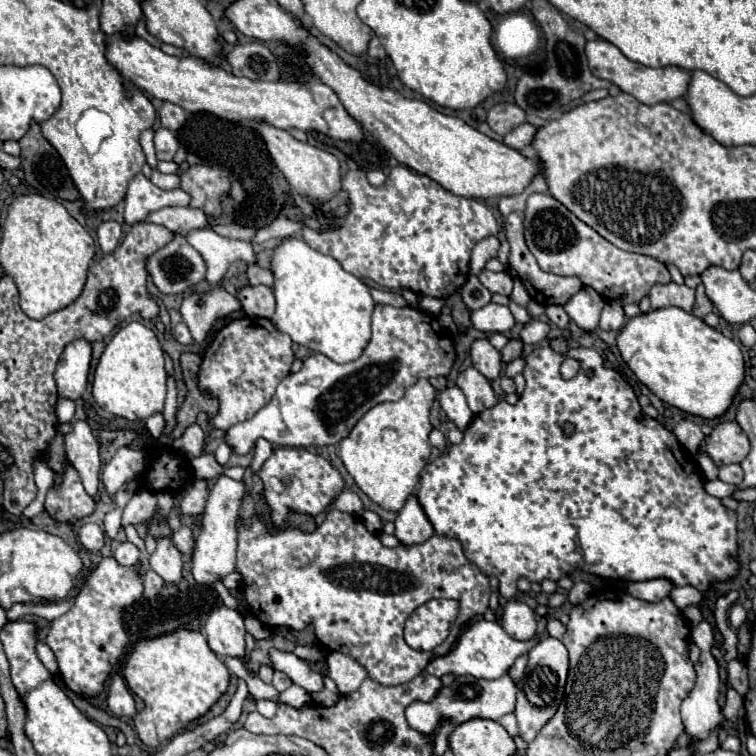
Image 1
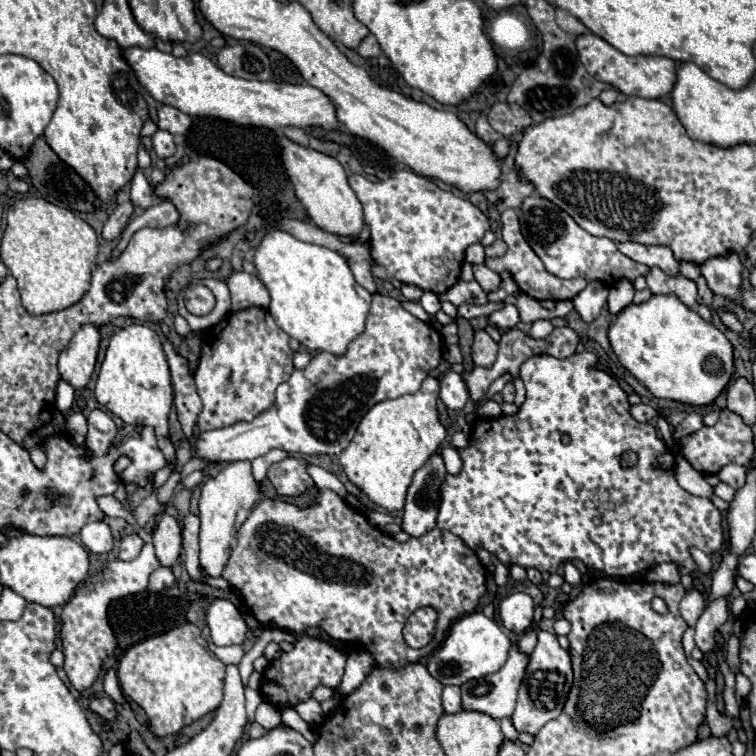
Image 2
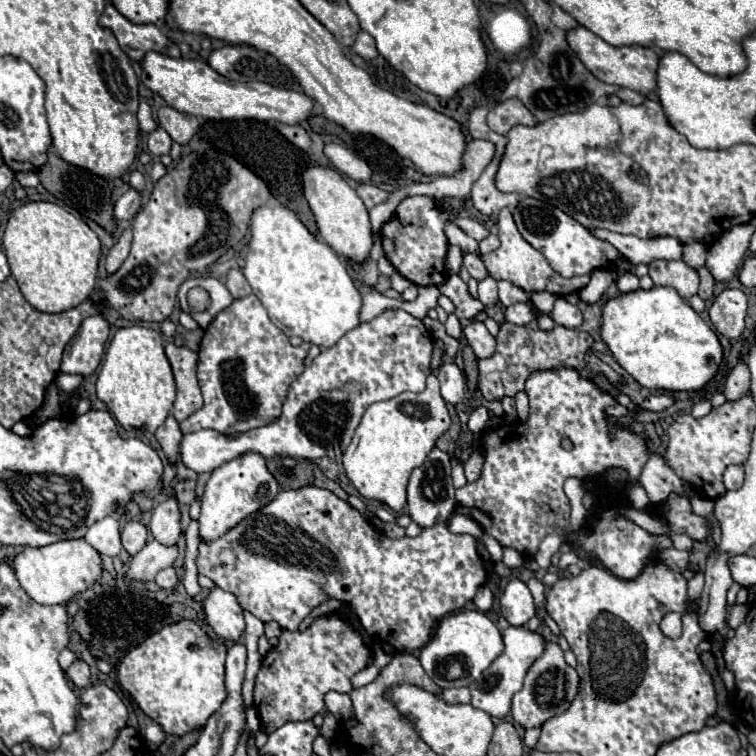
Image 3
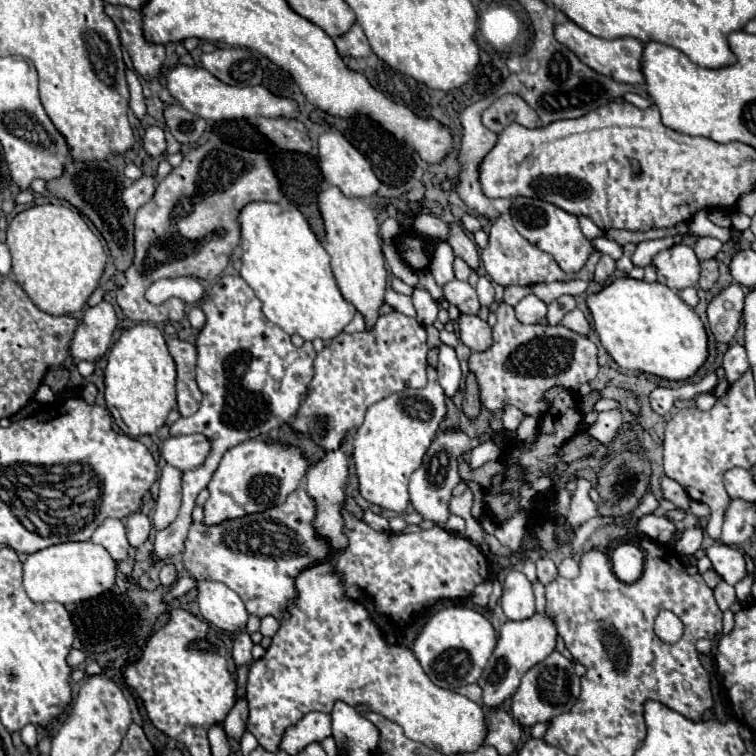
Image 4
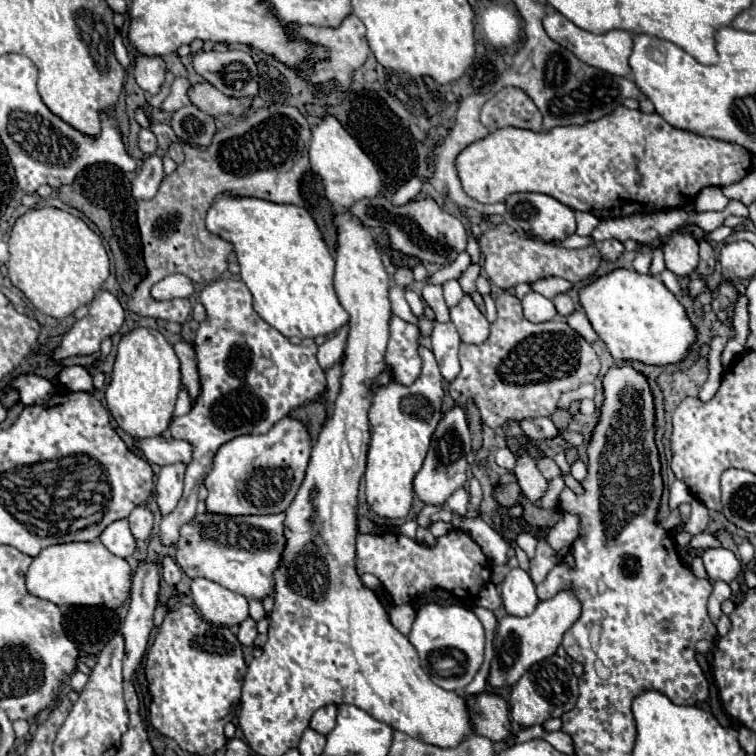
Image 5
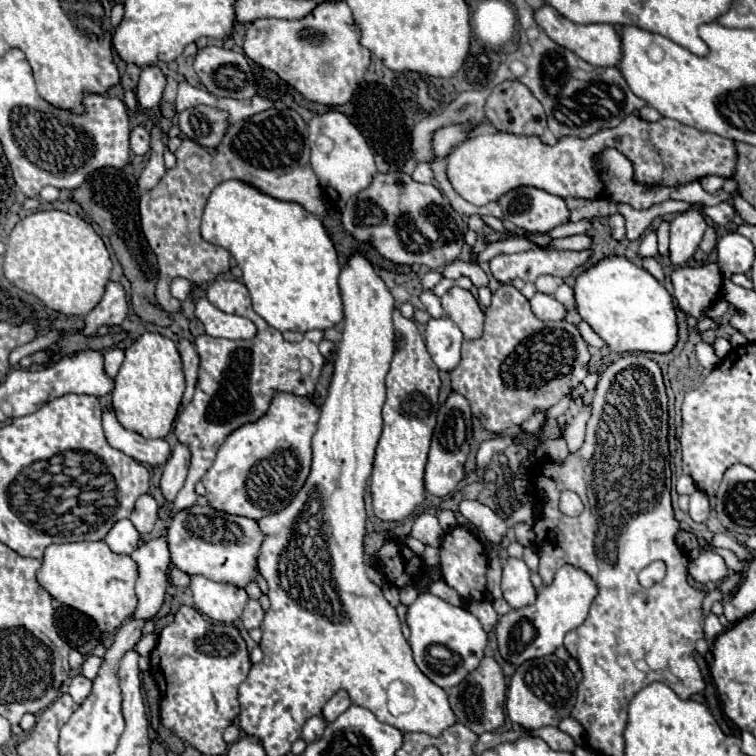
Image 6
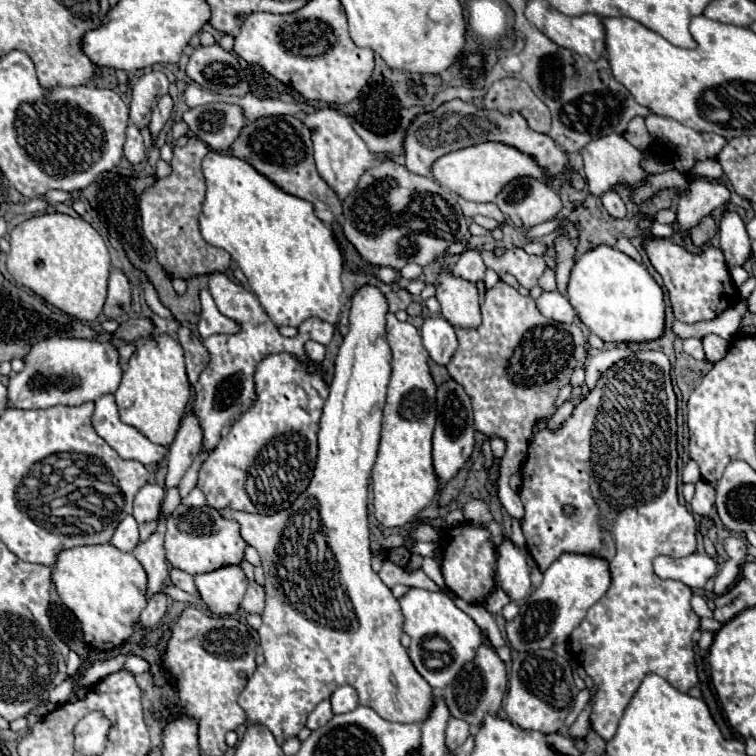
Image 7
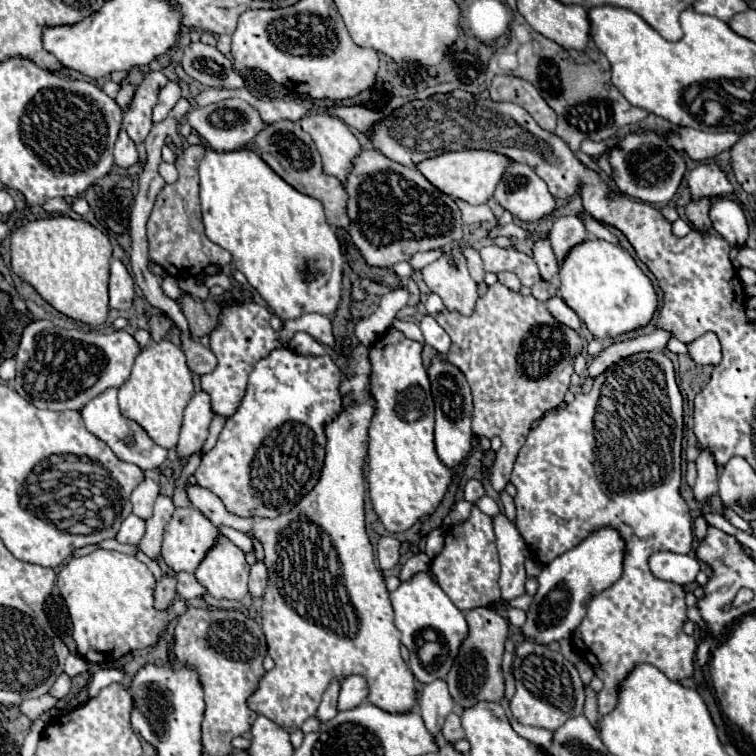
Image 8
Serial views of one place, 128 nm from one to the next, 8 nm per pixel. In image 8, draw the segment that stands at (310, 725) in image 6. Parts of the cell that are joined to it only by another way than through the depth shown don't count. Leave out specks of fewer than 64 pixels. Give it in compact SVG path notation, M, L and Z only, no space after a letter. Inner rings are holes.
M332 680L328 690L324 692L322 696L322 702L320 702L320 708L316 712L316 718L320 722L326 722L326 720L332 720L336 714L338 714L338 692L340 692L340 680Z

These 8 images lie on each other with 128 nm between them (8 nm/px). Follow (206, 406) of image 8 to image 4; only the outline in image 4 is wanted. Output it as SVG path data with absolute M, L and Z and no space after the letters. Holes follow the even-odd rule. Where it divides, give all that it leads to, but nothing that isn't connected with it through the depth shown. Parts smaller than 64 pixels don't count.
M164 466L160 472L160 490L154 508L154 528L166 528L176 516L182 498L182 470L174 466Z

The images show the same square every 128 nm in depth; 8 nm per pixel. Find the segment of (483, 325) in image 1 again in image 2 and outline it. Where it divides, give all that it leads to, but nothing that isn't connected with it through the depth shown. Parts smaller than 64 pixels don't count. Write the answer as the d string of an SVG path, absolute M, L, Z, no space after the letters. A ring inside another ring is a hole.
M506 304L502 310L490 314L488 320L490 320L492 324L496 324L498 328L508 330L508 328L514 328L514 326L520 322L520 314L518 314L518 308L516 308L516 306Z

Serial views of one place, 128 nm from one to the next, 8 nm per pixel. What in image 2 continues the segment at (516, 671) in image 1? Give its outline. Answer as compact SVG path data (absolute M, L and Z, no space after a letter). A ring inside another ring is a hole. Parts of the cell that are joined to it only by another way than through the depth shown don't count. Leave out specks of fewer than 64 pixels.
M528 628L528 630L518 638L518 646L520 646L520 650L522 650L522 652L530 654L530 652L534 650L534 646L536 646L536 632L538 632L538 630Z

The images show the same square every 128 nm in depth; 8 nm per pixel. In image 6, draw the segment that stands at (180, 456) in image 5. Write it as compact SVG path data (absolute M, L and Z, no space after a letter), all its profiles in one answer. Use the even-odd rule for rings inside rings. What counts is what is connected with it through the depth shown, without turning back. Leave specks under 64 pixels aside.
M114 410L102 412L102 426L112 448L128 454L142 464L164 464L170 458L170 446L166 440L148 440L138 432L126 430L114 416Z

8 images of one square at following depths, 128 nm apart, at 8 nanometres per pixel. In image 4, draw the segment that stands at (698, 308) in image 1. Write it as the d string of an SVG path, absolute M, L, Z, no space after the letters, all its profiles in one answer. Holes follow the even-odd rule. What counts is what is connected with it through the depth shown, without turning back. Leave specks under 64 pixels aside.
M708 258L708 260L700 262L700 268L702 268L702 274L700 274L698 286L704 290L710 290L718 280L718 264L714 258Z

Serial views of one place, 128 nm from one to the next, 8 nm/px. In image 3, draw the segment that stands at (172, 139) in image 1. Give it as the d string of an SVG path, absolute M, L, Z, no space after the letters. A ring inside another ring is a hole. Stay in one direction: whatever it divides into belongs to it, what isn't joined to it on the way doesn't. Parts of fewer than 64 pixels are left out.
M156 128L154 132L148 134L148 150L154 156L168 154L170 152L170 144L172 144L172 138L170 138L170 134L164 128Z

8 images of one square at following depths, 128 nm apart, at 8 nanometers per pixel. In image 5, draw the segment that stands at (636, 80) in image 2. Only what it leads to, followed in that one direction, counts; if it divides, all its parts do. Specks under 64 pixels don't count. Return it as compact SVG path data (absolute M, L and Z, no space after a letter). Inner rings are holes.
M554 12L544 16L544 30L546 34L562 44L564 48L570 48L570 52L574 52L574 56L578 56L578 60L604 70L608 74L616 74L616 76L628 76L630 74L630 64L628 64L628 56L632 52L632 34L626 30L610 30L604 34L592 34L588 30L578 28L576 24L572 24L568 18L564 18L562 14Z

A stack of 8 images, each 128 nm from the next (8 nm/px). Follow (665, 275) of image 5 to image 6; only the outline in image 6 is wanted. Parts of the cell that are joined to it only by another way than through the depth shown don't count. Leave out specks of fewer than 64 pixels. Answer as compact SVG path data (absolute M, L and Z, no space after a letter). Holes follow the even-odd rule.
M645 258L642 259L642 266L658 280L658 282L662 282L664 280L664 272L660 266L660 264L653 258Z

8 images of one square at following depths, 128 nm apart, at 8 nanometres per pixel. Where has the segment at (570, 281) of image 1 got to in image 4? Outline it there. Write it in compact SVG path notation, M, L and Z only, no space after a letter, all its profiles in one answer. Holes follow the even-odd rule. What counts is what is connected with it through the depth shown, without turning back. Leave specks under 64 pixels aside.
M502 214L490 230L490 240L488 246L482 250L480 258L484 264L484 270L488 272L488 276L492 278L492 282L500 284L500 286L532 286L536 282L554 282L554 280L574 280L574 278L582 278L582 280L592 280L594 278L594 268L596 262L600 258L600 252L594 250L586 264L574 272L574 274L566 274L562 272L562 268L558 266L558 262L554 260L554 256L550 256L548 252L542 252L538 246L530 244L524 236L518 234L518 230L512 224L510 214Z

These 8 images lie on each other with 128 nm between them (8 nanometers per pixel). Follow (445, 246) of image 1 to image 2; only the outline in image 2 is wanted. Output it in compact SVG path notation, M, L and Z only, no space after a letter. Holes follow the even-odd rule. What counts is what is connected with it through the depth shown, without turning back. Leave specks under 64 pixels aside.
M398 170L382 182L370 182L360 174L352 174L348 182L364 206L364 222L370 226L370 246L374 260L372 272L380 280L396 278L404 284L414 284L428 292L446 292L450 286L458 282L460 266L464 262L464 250L470 244L480 242L484 232L490 228L490 220L480 208L472 206L464 198L454 196L452 192L440 190L432 180L412 170Z

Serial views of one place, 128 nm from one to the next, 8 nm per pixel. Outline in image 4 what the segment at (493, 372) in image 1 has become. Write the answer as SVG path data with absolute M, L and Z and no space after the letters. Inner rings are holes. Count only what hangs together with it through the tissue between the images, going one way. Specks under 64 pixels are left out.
M460 314L458 336L474 352L486 350L492 344L492 332L488 322L480 320L476 314Z

